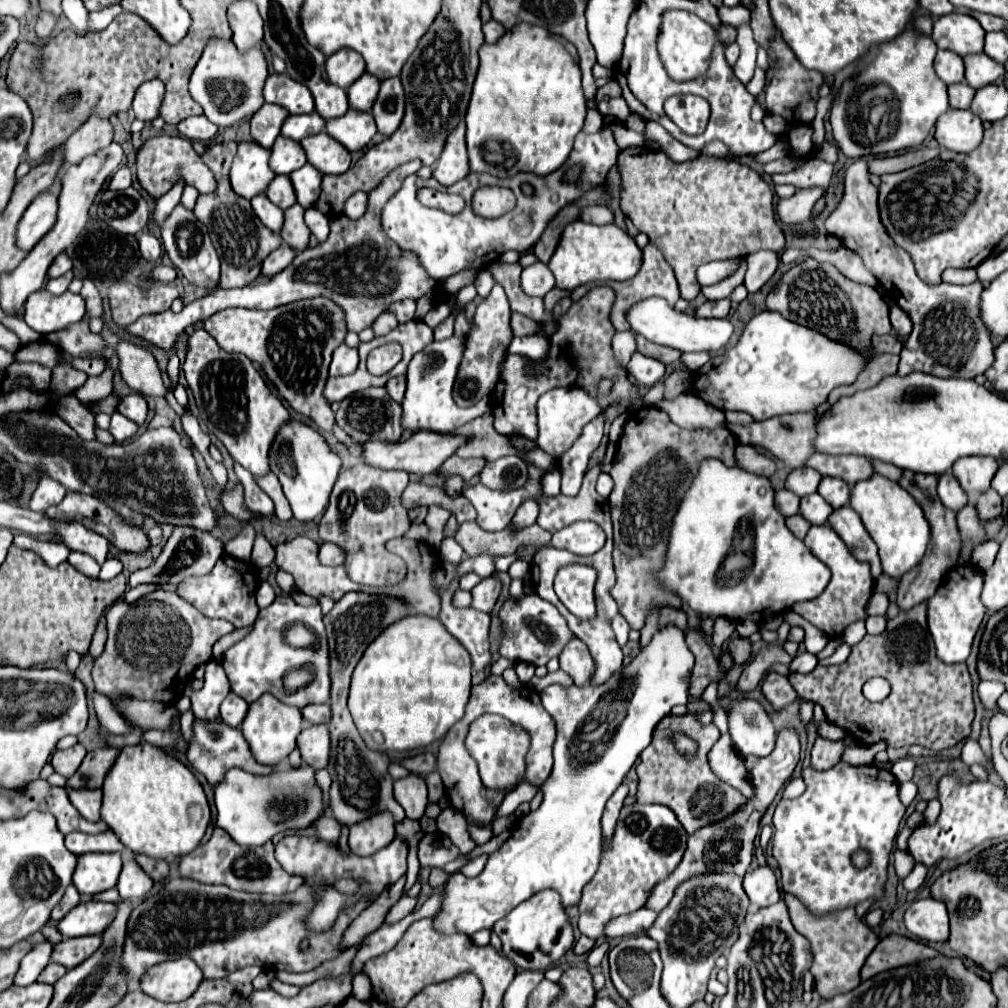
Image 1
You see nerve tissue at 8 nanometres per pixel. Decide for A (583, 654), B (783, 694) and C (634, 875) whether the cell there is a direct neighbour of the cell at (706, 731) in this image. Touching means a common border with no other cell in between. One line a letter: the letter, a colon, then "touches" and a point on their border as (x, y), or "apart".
A: apart
B: apart
C: touches (669, 808)

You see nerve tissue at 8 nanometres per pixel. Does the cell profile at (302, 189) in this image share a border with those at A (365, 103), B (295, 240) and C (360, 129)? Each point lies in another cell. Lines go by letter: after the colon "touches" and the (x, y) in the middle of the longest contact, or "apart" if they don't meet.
A: apart
B: touches (301, 205)
C: apart

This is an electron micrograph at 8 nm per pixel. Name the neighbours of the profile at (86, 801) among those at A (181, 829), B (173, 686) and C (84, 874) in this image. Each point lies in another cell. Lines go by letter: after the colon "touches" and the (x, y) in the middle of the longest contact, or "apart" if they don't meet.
A: touches (101, 803)
B: apart
C: apart

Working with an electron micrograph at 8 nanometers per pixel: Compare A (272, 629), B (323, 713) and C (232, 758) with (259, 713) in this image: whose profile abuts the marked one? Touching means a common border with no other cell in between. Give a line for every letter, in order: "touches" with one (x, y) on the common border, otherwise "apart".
A: touches (278, 699)
B: touches (302, 716)
C: touches (251, 751)

